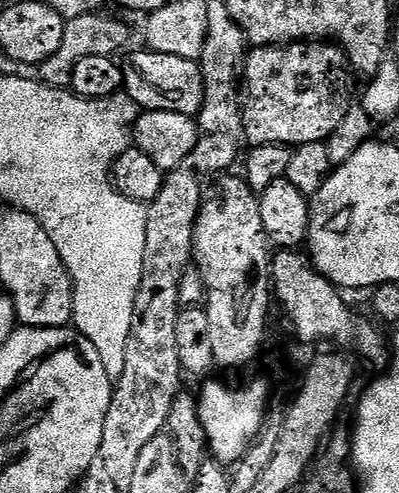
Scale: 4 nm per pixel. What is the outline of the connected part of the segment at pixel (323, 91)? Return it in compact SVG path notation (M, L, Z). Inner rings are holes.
M331 42L253 47L246 57L242 80L245 141L252 146L327 141L354 107L348 76L350 65L344 49Z

